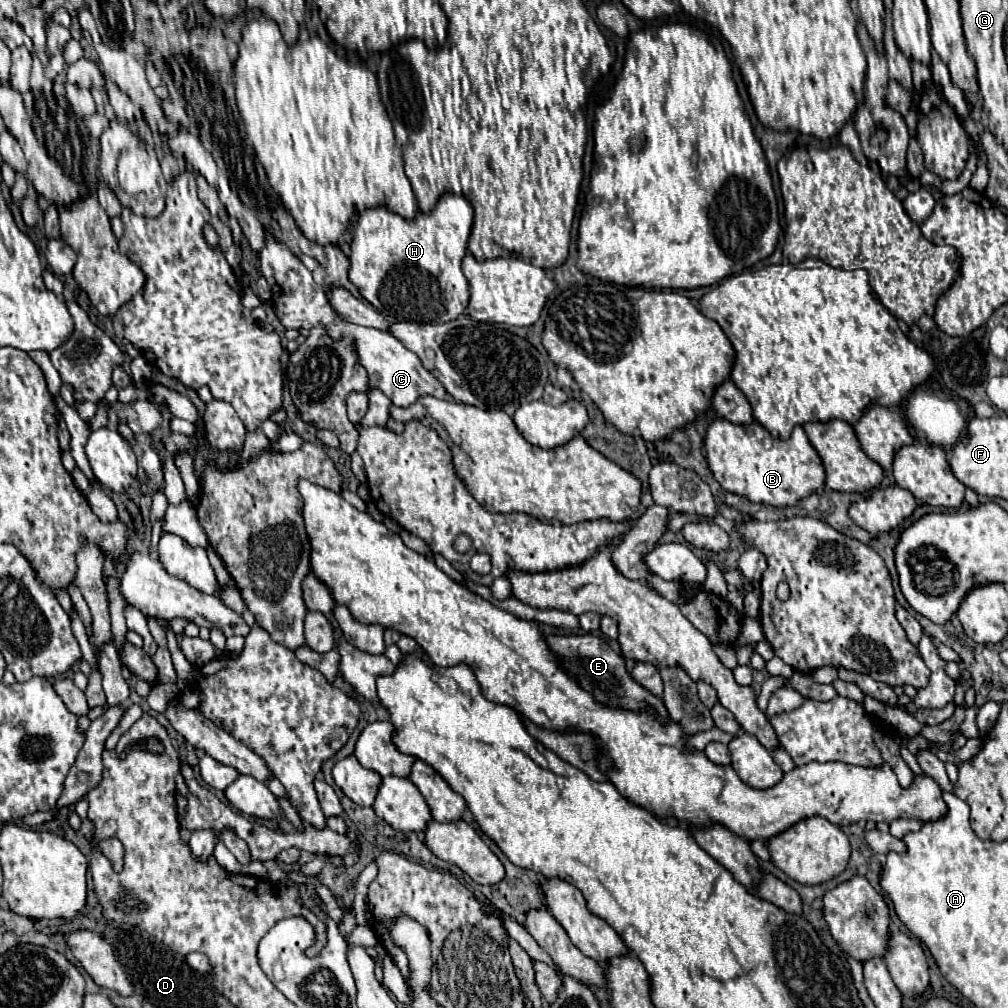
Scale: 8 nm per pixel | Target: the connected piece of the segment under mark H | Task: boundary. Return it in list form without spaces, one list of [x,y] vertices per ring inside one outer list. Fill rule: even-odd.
[[[444,192],[432,212],[402,218],[386,206],[366,208],[352,224],[350,282],[390,322],[450,322],[468,306],[468,282],[460,262],[472,228],[470,202]]]

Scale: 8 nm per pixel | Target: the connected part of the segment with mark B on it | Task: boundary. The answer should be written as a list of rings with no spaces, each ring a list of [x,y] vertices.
[[[714,420],[704,434],[704,450],[718,484],[726,492],[740,494],[750,502],[792,506],[824,486],[822,460],[808,442],[802,426],[794,426],[788,440],[778,440],[758,422],[740,426],[728,420]]]

